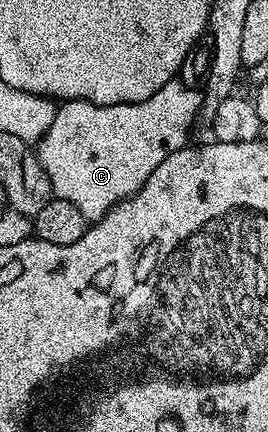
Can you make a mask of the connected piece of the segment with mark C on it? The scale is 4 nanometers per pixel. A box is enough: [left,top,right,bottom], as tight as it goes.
[35,78,202,222]

